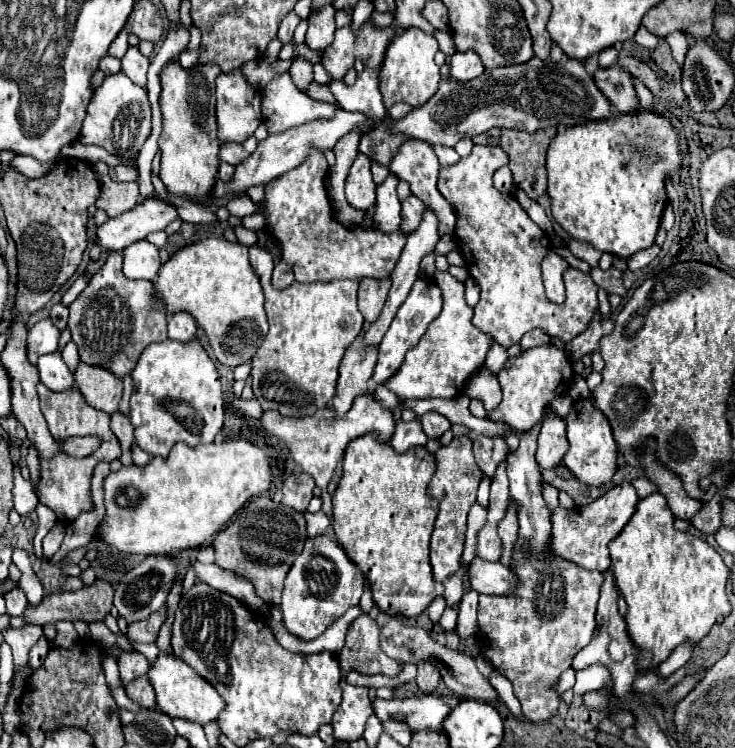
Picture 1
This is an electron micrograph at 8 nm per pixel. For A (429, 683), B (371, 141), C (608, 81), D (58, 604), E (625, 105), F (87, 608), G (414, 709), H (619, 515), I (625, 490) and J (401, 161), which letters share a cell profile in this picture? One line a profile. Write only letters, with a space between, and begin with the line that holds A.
A
B
C E
D F
G
H I
J

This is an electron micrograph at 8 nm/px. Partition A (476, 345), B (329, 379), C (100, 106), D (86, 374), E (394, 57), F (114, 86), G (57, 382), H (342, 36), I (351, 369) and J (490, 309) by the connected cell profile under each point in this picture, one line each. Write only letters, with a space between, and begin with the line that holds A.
A
B
C F
D
E
G
H
I
J

